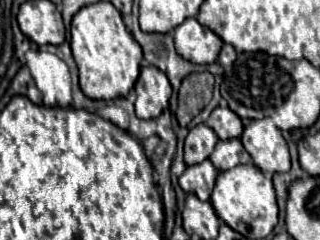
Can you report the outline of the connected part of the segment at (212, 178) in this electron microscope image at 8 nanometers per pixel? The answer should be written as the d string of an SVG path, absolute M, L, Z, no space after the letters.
M206 159L206 163L186 167L186 171L180 175L180 187L184 193L194 193L198 199L208 201L216 183L216 175L216 167Z

